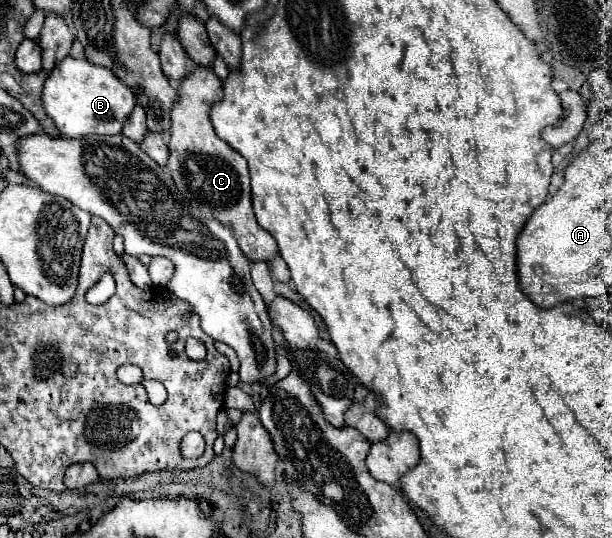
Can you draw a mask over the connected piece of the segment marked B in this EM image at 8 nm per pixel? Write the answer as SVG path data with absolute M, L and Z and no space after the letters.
M67 58L53 68L43 88L43 108L63 134L63 138L79 138L87 134L119 134L121 122L135 108L135 96L111 70L91 64L85 58Z

